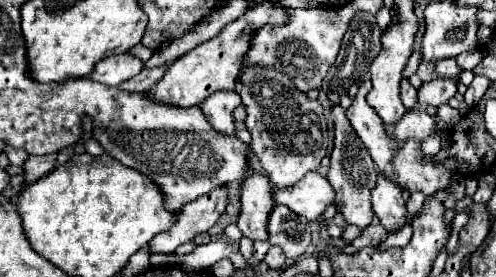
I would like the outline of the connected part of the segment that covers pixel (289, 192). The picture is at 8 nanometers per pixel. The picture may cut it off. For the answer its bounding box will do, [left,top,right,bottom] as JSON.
[272,172,334,220]

